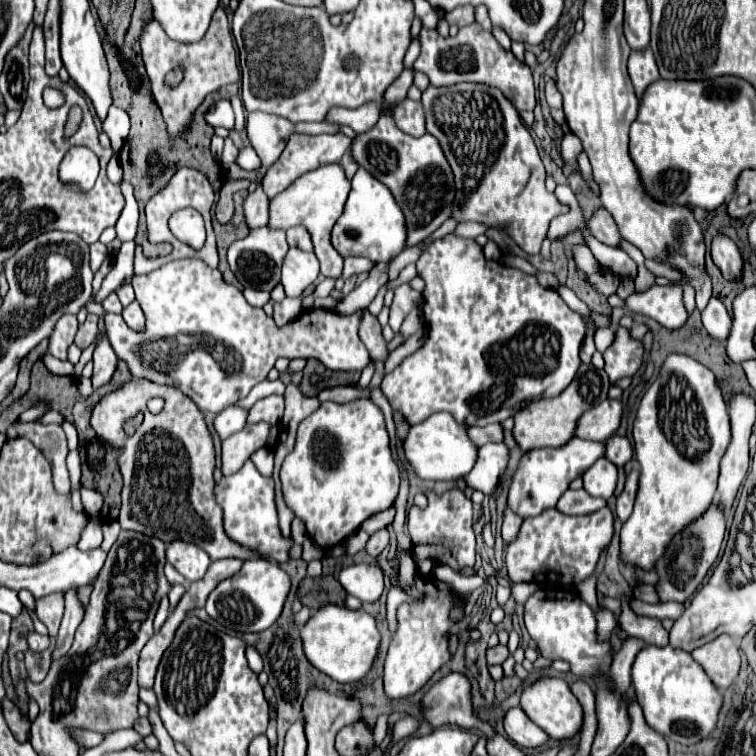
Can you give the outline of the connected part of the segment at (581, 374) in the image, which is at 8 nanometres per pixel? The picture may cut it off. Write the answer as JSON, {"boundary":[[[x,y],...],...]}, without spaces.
{"boundary":[[[580,365],[574,381],[558,395],[558,397],[546,397],[542,401],[530,401],[530,405],[524,405],[518,413],[514,413],[514,429],[512,437],[518,443],[522,451],[530,451],[536,447],[560,447],[568,439],[574,437],[576,419],[590,407],[598,405],[600,401],[608,399],[610,379],[606,377],[604,369],[596,369],[594,365]]]}

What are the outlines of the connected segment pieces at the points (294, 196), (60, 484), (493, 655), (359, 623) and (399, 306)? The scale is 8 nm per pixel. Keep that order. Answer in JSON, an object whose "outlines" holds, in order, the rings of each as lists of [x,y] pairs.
{"outlines":[[[[328,163],[328,165],[322,165],[322,167],[314,169],[314,171],[308,171],[306,175],[298,177],[286,191],[282,191],[278,197],[270,199],[270,227],[272,227],[272,229],[284,229],[284,231],[286,231],[286,229],[290,229],[290,227],[294,227],[294,225],[304,225],[304,227],[308,229],[310,237],[312,237],[314,253],[316,253],[316,257],[320,257],[320,273],[322,273],[324,277],[334,277],[334,279],[336,279],[336,289],[342,289],[342,285],[344,285],[344,281],[340,279],[344,259],[342,259],[342,255],[330,245],[330,231],[332,231],[336,219],[342,215],[342,209],[344,209],[344,203],[346,203],[348,193],[350,193],[350,181],[348,181],[342,165],[340,165],[340,163]]],[[[14,421],[8,427],[6,437],[8,439],[24,437],[24,439],[32,441],[52,465],[54,491],[58,495],[66,495],[68,493],[68,489],[70,489],[68,471],[66,471],[68,445],[66,445],[66,435],[60,429],[60,425],[44,425],[44,423],[38,423],[38,421],[32,421],[32,423]]],[[[496,645],[496,647],[492,647],[492,649],[486,649],[486,661],[488,661],[488,665],[500,665],[504,659],[508,657],[508,647],[504,647],[504,645]]],[[[324,605],[312,617],[306,621],[306,625],[300,629],[302,647],[306,653],[306,659],[324,675],[338,683],[356,683],[360,681],[378,651],[380,645],[380,633],[374,623],[374,617],[370,617],[364,611],[352,611],[348,607],[340,605]]],[[[402,283],[400,287],[396,287],[394,301],[390,305],[390,327],[392,327],[394,333],[400,331],[404,317],[416,307],[418,299],[420,299],[420,293],[414,291],[408,283]]]]}

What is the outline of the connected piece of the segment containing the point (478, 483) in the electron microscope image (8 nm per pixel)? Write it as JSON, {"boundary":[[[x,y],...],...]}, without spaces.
{"boundary":[[[486,443],[478,449],[478,461],[474,463],[474,469],[462,479],[468,487],[490,495],[496,489],[498,479],[506,469],[506,463],[508,447],[504,443]]]}

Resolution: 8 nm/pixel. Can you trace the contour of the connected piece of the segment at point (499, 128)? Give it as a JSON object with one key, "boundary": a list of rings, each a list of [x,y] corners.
{"boundary":[[[458,83],[452,87],[430,85],[426,91],[422,91],[420,103],[426,115],[426,131],[438,139],[454,173],[456,199],[452,219],[458,223],[476,221],[486,227],[498,227],[506,231],[524,253],[536,255],[540,251],[540,243],[546,239],[550,219],[566,213],[568,207],[558,203],[558,199],[546,191],[544,165],[540,161],[534,139],[518,117],[514,105],[502,95],[500,89],[492,89],[480,83]]]}

